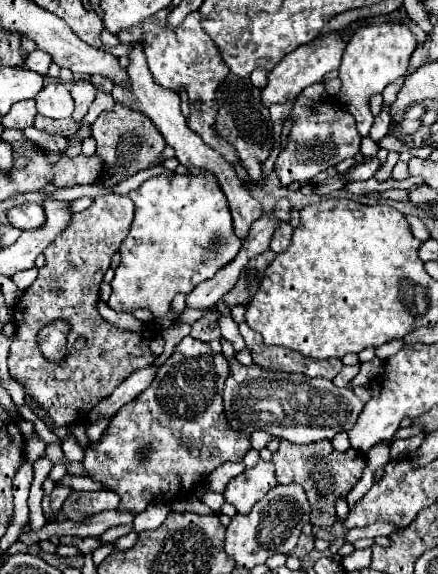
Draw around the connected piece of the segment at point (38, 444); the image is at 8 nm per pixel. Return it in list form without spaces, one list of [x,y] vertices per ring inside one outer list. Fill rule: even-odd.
[[[33,432],[33,436],[25,442],[25,460],[33,466],[37,458],[45,456],[45,442],[37,436],[37,432]]]

